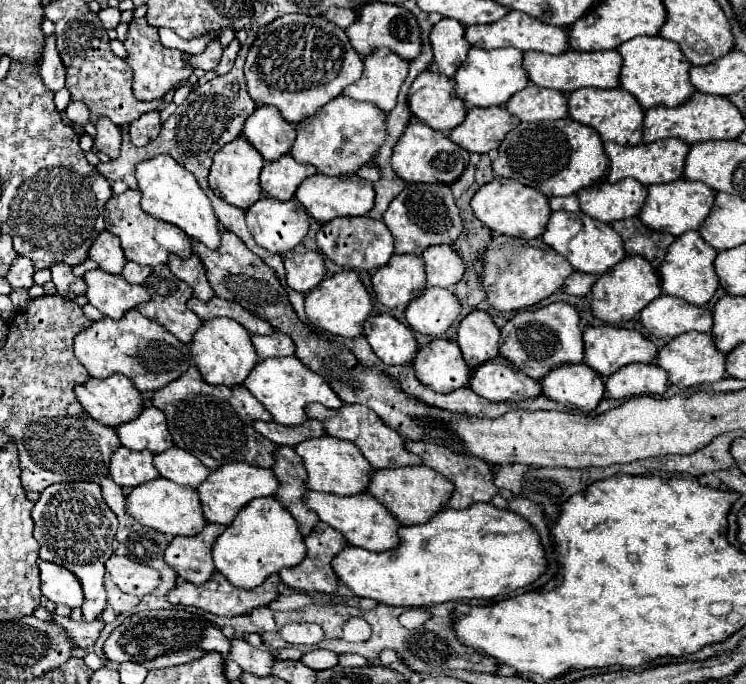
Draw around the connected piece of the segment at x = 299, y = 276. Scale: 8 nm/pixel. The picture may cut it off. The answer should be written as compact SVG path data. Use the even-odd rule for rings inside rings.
M303 244L287 250L283 254L283 264L287 270L287 286L303 294L315 288L325 276L321 254L307 250Z

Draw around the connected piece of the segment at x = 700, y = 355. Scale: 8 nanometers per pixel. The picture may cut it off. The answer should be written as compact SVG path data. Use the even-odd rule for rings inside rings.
M687 332L673 338L657 352L657 366L661 366L669 374L669 382L679 386L681 390L689 390L699 384L713 384L725 376L725 354L721 354L709 334Z

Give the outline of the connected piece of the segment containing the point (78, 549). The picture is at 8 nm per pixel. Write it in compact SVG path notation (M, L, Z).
M97 482L51 484L51 488L45 488L35 502L31 518L35 522L33 536L41 544L39 558L57 562L77 574L85 592L85 602L81 606L83 618L85 622L97 620L109 604L103 586L103 574L105 562L113 554L111 542L117 530L117 518L105 504L101 496L101 486Z

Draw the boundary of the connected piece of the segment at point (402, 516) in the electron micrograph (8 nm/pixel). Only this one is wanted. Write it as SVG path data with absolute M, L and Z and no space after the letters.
M401 466L401 468L385 468L385 470L373 470L371 480L367 484L367 494L377 498L403 526L421 524L427 522L435 512L443 508L443 504L451 496L453 484L443 478L439 472L431 470L429 466Z

